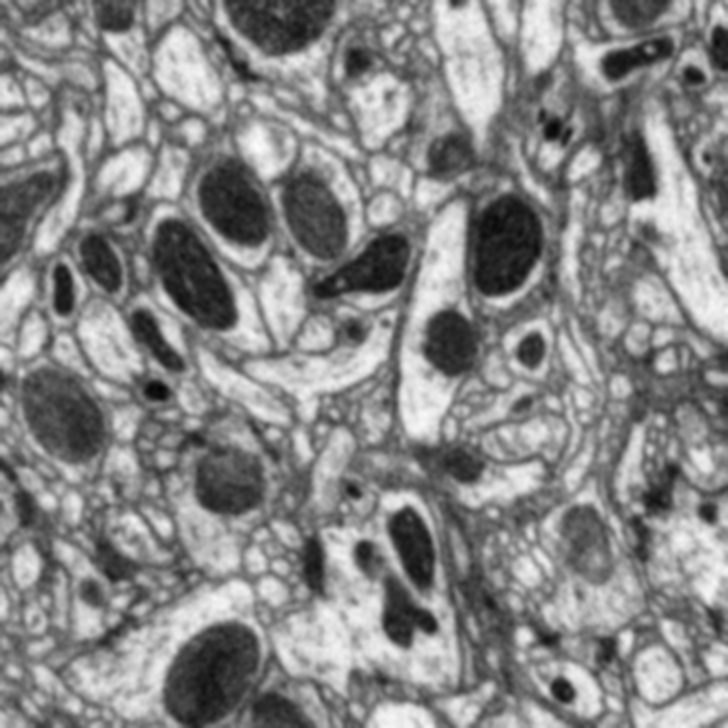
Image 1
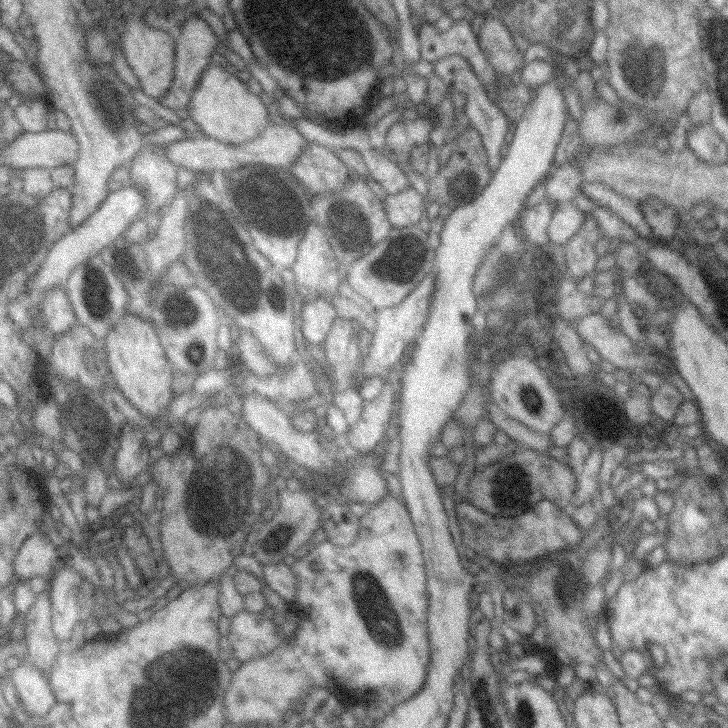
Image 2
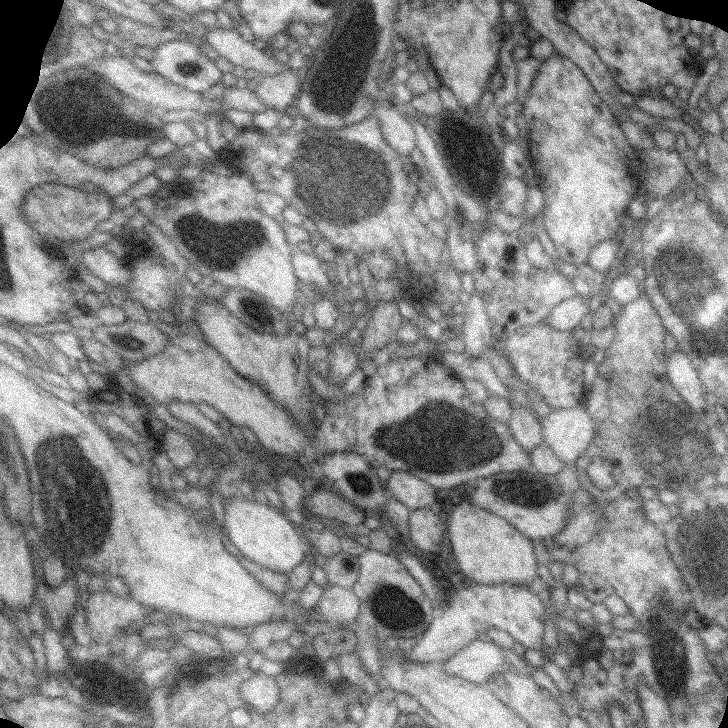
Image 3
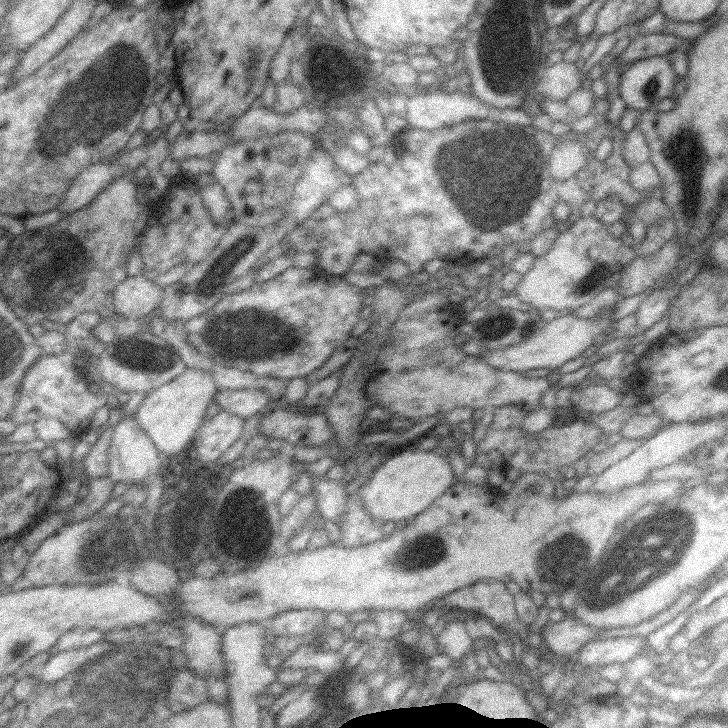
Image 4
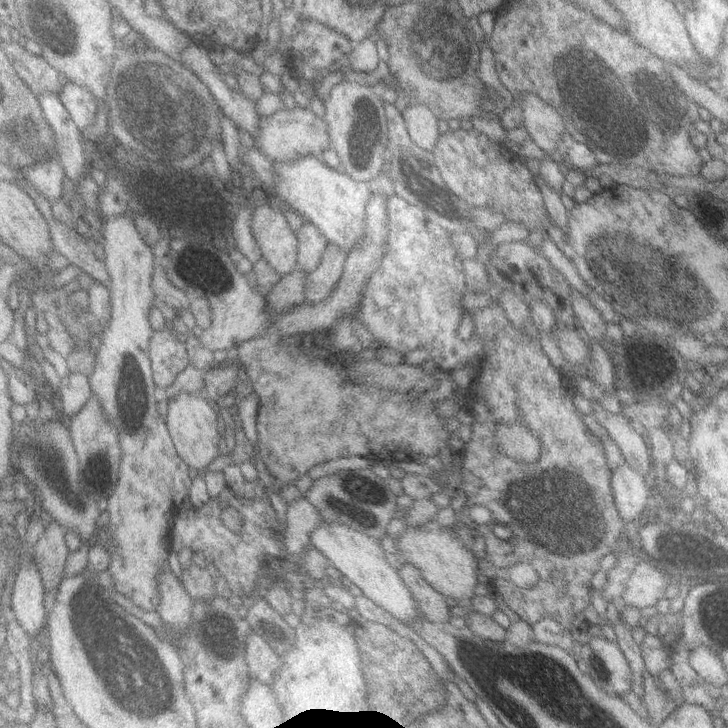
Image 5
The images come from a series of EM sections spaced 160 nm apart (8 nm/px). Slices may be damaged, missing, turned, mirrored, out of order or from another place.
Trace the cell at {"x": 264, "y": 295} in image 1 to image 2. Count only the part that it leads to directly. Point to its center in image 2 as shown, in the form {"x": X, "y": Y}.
{"x": 316, "y": 273}

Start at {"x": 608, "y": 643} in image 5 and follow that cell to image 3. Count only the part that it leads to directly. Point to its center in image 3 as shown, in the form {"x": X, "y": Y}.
{"x": 182, "y": 64}

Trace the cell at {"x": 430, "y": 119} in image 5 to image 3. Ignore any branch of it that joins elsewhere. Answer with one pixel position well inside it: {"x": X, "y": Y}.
{"x": 566, "y": 429}

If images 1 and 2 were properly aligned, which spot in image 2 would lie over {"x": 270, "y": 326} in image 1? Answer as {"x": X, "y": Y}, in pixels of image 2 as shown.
{"x": 282, "y": 315}

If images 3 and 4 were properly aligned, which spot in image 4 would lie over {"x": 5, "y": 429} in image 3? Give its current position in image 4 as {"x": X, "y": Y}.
{"x": 636, "y": 552}

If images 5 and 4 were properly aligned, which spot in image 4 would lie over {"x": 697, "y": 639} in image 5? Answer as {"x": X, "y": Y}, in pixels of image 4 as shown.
{"x": 594, "y": 1}

